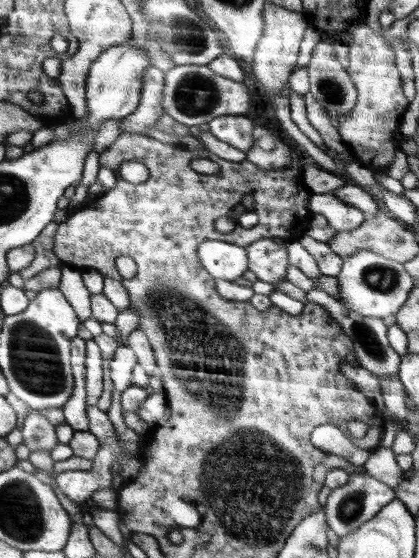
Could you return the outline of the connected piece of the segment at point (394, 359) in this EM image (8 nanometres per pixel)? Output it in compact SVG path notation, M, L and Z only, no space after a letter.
M310 289L310 291L306 292L306 295L307 299L304 300L304 304L316 303L322 308L326 308L330 312L330 316L334 317L334 322L341 325L341 331L344 331L353 343L354 351L356 351L355 356L360 368L371 371L378 379L396 378L399 375L401 355L394 351L394 348L389 344L387 340L388 326L385 325L383 319L362 317L358 313L346 311L338 297L328 295L322 289Z

